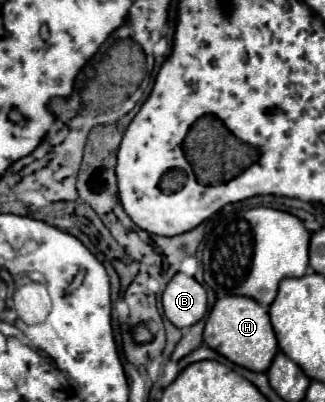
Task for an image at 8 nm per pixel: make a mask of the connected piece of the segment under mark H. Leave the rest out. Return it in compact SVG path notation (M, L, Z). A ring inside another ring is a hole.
M224 296L214 304L206 320L204 344L252 372L266 372L278 354L278 342L270 324L268 308L246 296Z

